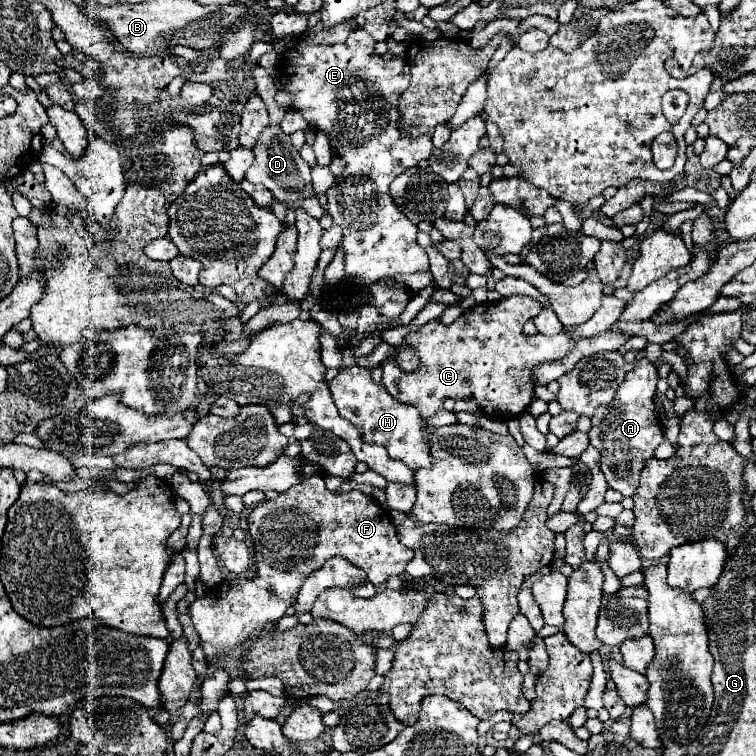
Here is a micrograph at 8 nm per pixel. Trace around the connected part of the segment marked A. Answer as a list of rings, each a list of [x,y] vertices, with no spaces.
[[[640,359],[636,367],[626,373],[624,383],[618,387],[614,401],[610,405],[598,407],[592,417],[590,429],[590,445],[600,451],[602,473],[608,481],[608,487],[620,491],[624,497],[632,497],[638,489],[640,471],[646,461],[654,455],[654,449],[662,443],[662,427],[656,419],[654,411],[654,393],[658,383],[658,371],[648,359]]]

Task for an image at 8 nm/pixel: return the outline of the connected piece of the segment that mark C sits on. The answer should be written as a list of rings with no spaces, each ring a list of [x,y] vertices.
[[[510,295],[496,303],[478,303],[450,325],[444,325],[440,317],[436,317],[418,327],[418,331],[410,331],[402,343],[416,351],[420,359],[418,371],[406,373],[388,357],[382,363],[382,383],[394,399],[414,405],[422,417],[430,417],[442,409],[444,399],[474,399],[486,415],[498,411],[506,417],[518,417],[534,397],[532,369],[544,361],[562,361],[574,347],[568,335],[544,337],[536,333],[530,339],[524,337],[524,323],[534,319],[540,309],[542,305],[528,295]]]

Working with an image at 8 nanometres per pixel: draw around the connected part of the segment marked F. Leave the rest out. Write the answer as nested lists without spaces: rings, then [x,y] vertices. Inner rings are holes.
[[[312,475],[304,483],[280,493],[276,499],[264,501],[262,505],[254,507],[254,511],[248,515],[248,529],[254,541],[254,551],[256,551],[256,565],[258,565],[256,579],[238,577],[238,579],[224,581],[218,587],[212,587],[204,597],[198,597],[190,605],[192,623],[202,639],[200,645],[206,653],[208,663],[214,663],[220,651],[248,641],[252,633],[258,633],[264,629],[264,623],[276,623],[298,597],[298,591],[304,579],[310,573],[314,573],[318,567],[322,567],[330,557],[346,555],[346,559],[352,565],[366,571],[370,583],[380,587],[388,581],[390,575],[400,575],[406,569],[406,563],[414,555],[410,547],[398,541],[396,527],[390,515],[376,503],[374,497],[364,495],[362,491],[348,491],[342,495],[332,493],[326,489],[324,479],[320,475]]]

